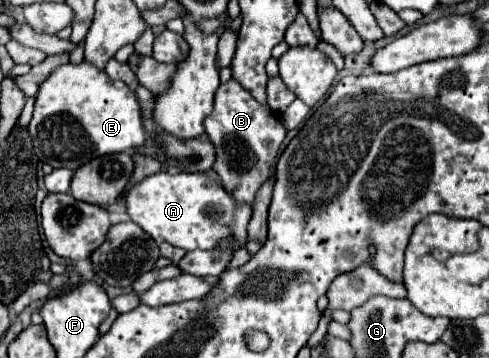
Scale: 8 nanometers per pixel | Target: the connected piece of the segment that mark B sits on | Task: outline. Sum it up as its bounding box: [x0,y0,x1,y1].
[203,79,287,207]

